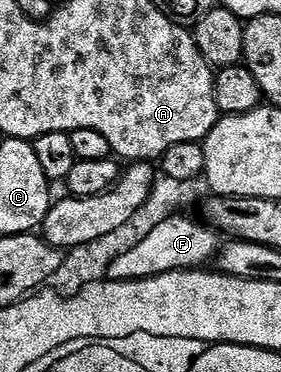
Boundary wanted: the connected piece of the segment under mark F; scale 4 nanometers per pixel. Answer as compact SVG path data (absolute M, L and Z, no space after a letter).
M173 215L164 219L164 223L157 224L136 247L120 255L111 265L109 280L143 281L149 277L159 277L162 273L198 271L209 266L206 264L209 261L211 264L217 258L220 248L218 230L197 216L196 218L182 216L186 215Z

